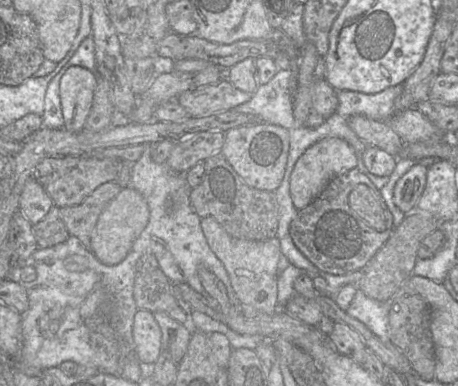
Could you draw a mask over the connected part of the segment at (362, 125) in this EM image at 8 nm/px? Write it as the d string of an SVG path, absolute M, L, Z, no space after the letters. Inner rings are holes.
M354 115L349 118L349 125L366 146L378 147L399 157L403 142L387 122Z

